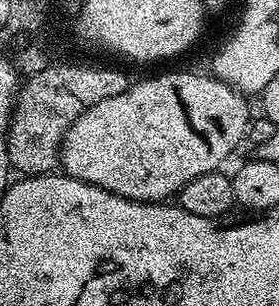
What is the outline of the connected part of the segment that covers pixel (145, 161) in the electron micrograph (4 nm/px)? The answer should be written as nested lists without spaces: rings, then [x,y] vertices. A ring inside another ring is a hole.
[[[170,71],[151,79],[131,82],[124,93],[92,105],[66,131],[62,139],[60,167],[65,174],[125,199],[160,203],[177,196],[188,181],[219,170],[222,162],[247,138],[252,112],[247,96],[213,74]]]

